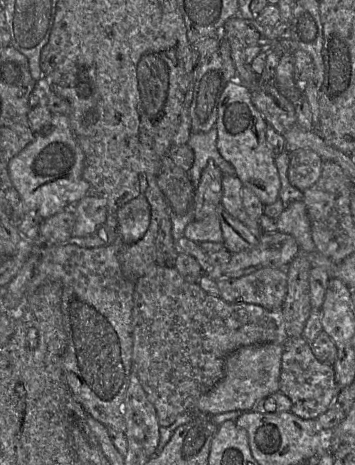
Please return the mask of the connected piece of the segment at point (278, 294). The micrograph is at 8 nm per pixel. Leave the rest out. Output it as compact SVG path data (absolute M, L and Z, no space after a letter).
M262 268L239 278L217 281L220 298L228 303L257 304L282 309L288 289L286 269Z

